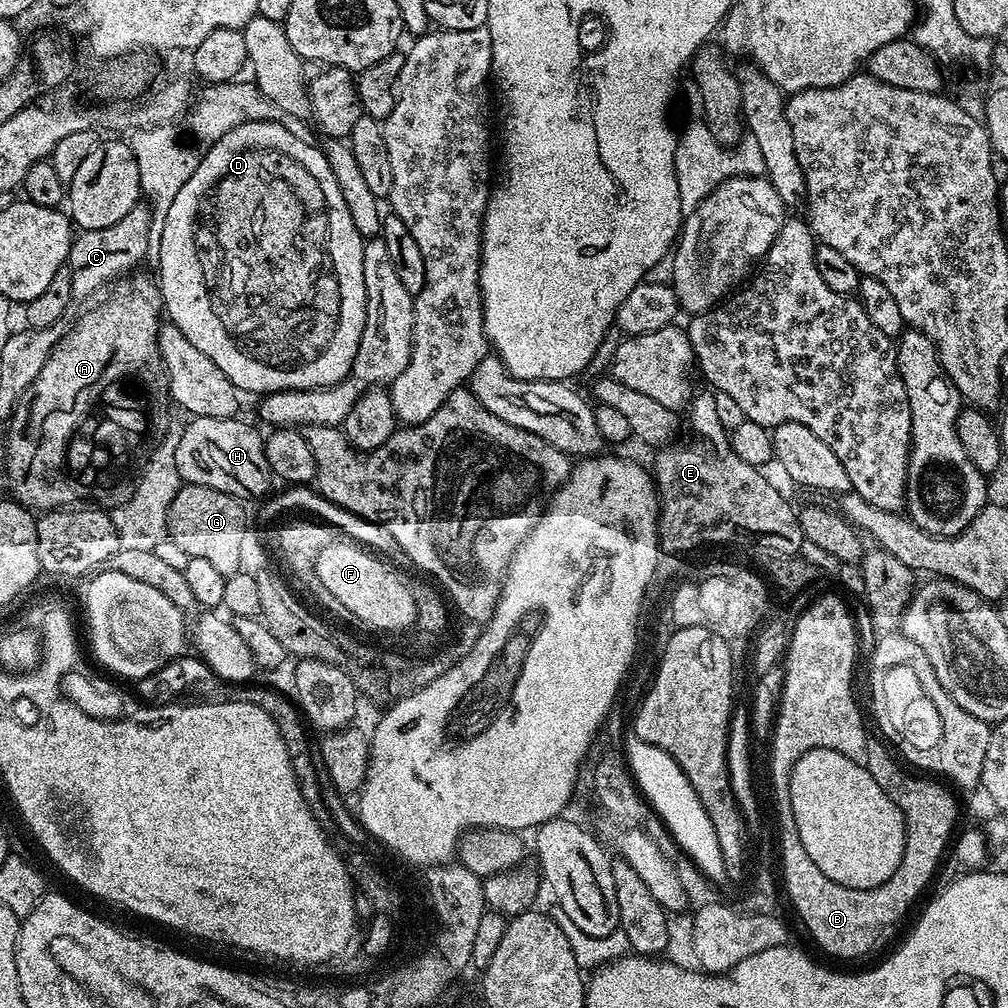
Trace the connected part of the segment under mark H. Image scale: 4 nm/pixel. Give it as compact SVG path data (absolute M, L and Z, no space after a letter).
M198 416L187 422L189 424L182 428L180 441L176 447L176 465L184 484L206 486L237 498L245 498L244 496L264 498L273 491L274 475L266 458L265 437L263 435L259 436L250 425L243 424L240 418L227 420L226 418L202 418Z

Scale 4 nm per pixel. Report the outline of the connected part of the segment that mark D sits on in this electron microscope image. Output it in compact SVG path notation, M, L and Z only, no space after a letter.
M269 120L266 122L246 122L242 126L236 126L234 130L230 130L226 134L222 134L222 138L218 138L218 142L211 144L204 157L198 162L194 174L190 174L190 178L186 178L186 186L182 186L182 190L178 190L174 202L170 202L170 214L166 214L166 222L162 226L162 246L158 253L158 259L160 259L158 283L160 297L164 299L163 311L166 313L167 319L176 324L178 330L182 330L182 334L186 334L186 338L190 338L190 342L194 342L194 346L198 346L198 350L202 350L202 354L206 354L206 358L210 358L210 362L214 362L214 366L218 366L218 370L222 370L222 374L226 374L226 378L230 378L232 385L241 393L310 392L315 388L329 388L348 377L348 372L352 369L354 362L354 354L358 354L358 342L362 342L362 326L366 322L366 278L362 278L364 242L365 237L358 234L354 222L350 219L350 210L346 210L342 190L338 190L338 181L334 178L334 170L330 170L330 162L326 162L323 151L317 145L315 148L312 142L308 140L294 138L294 134L290 134L290 130L286 130L286 126L281 124L275 124Z

